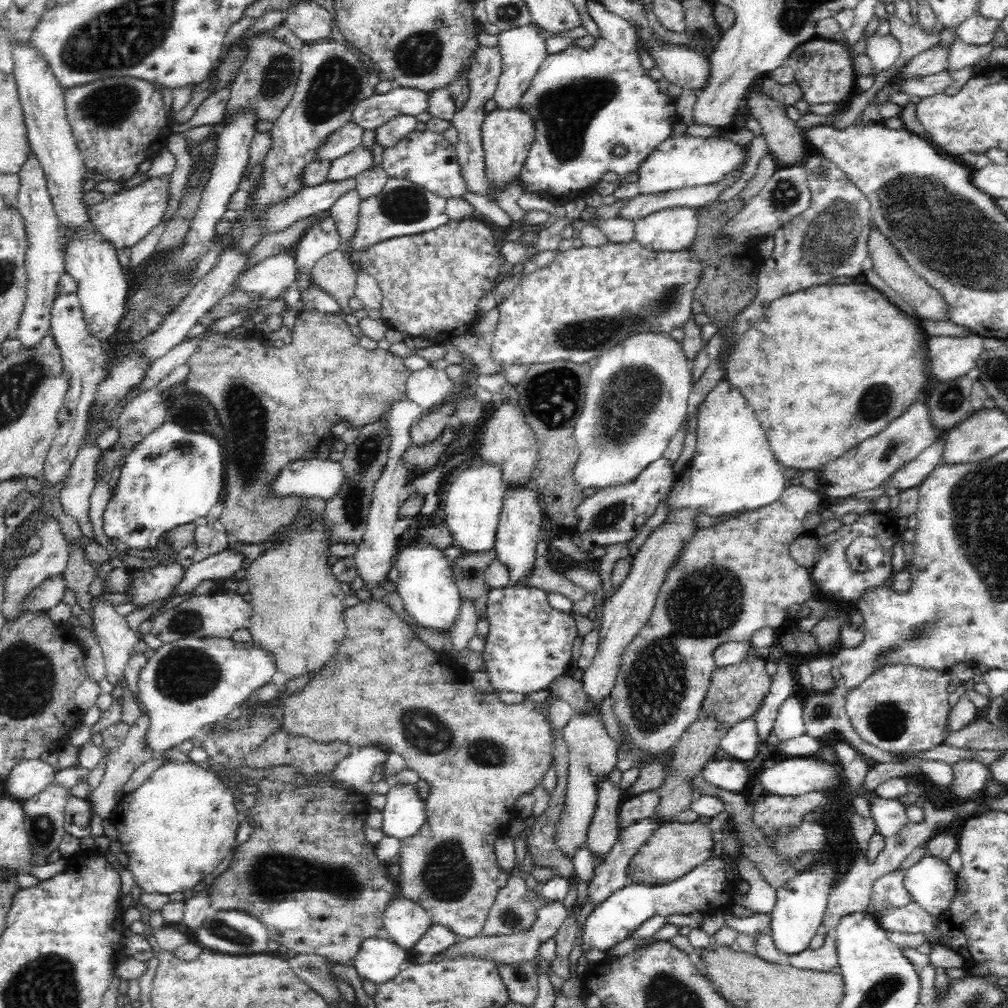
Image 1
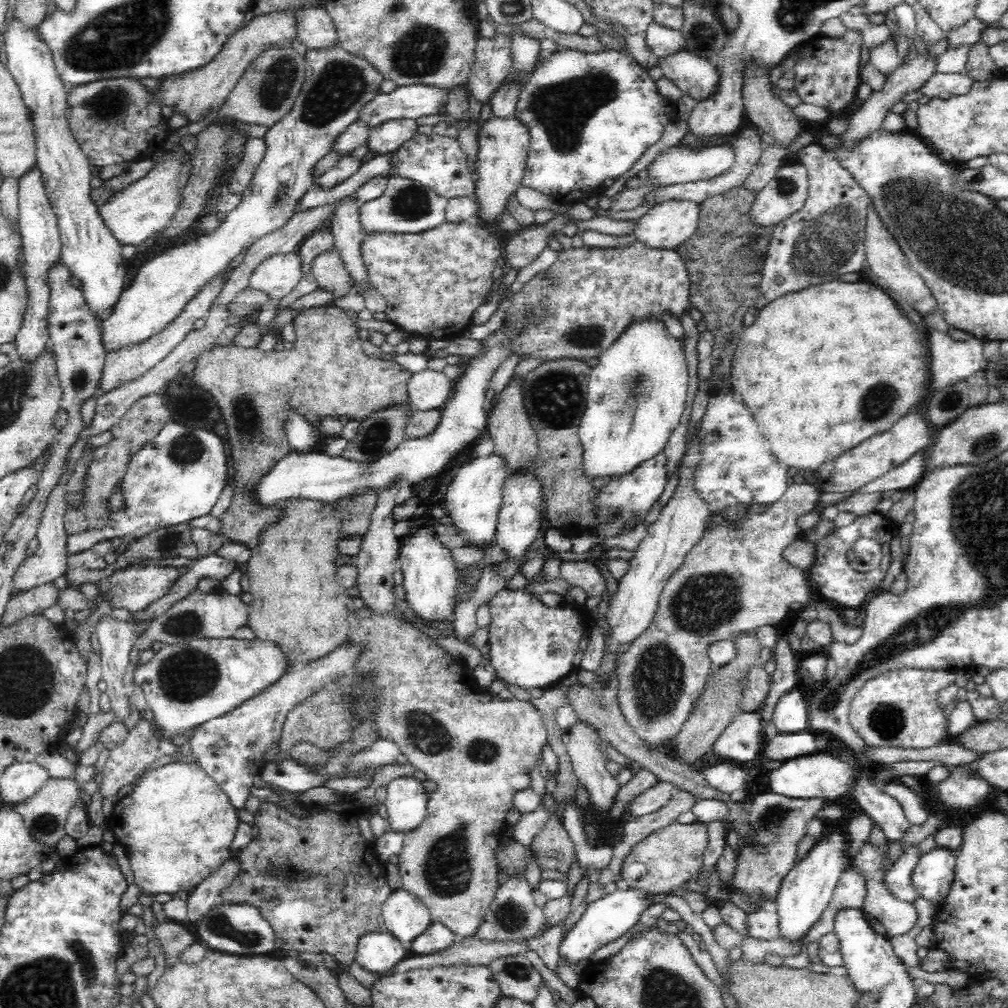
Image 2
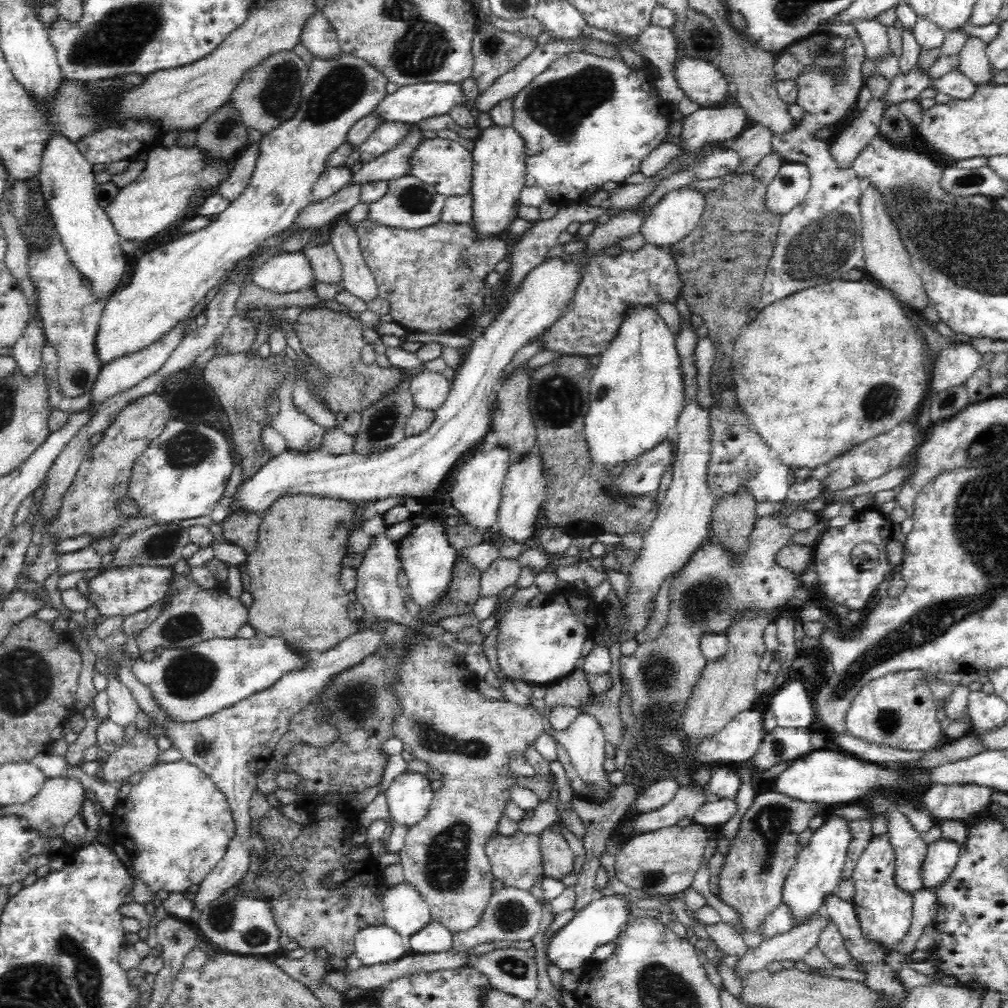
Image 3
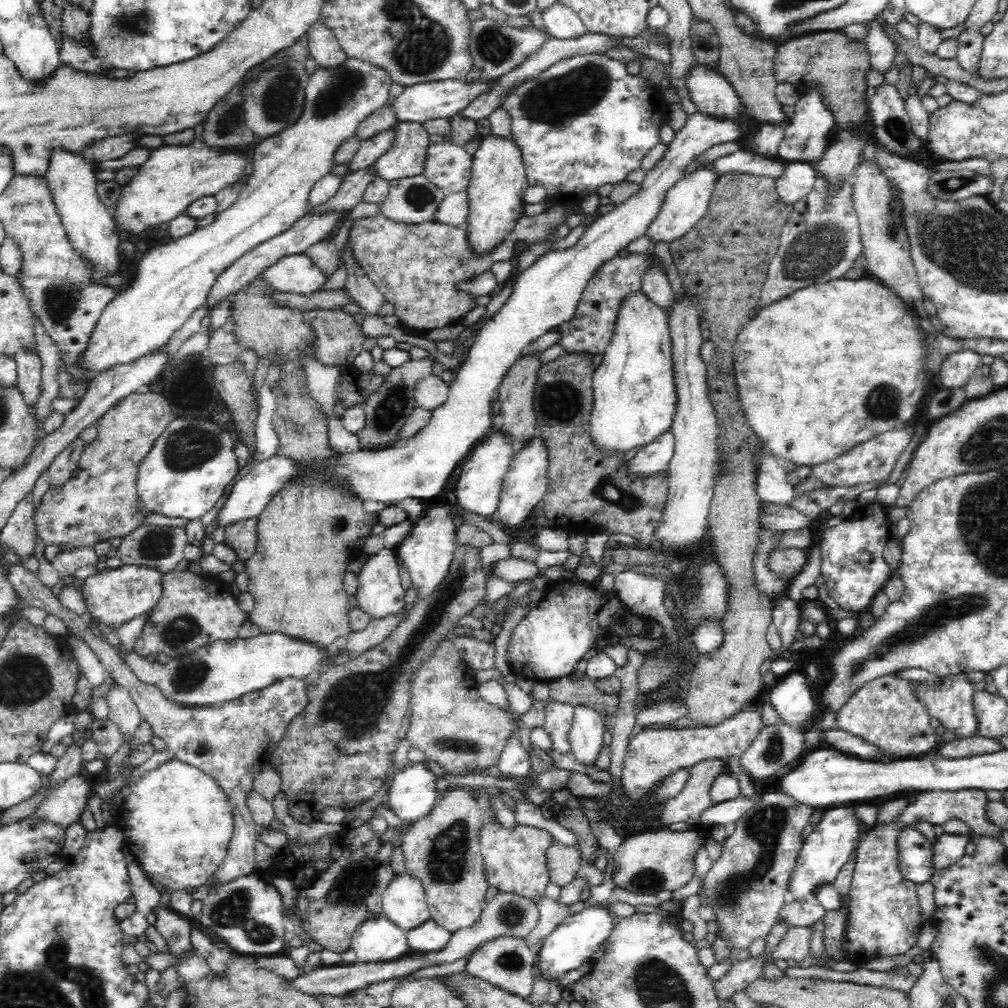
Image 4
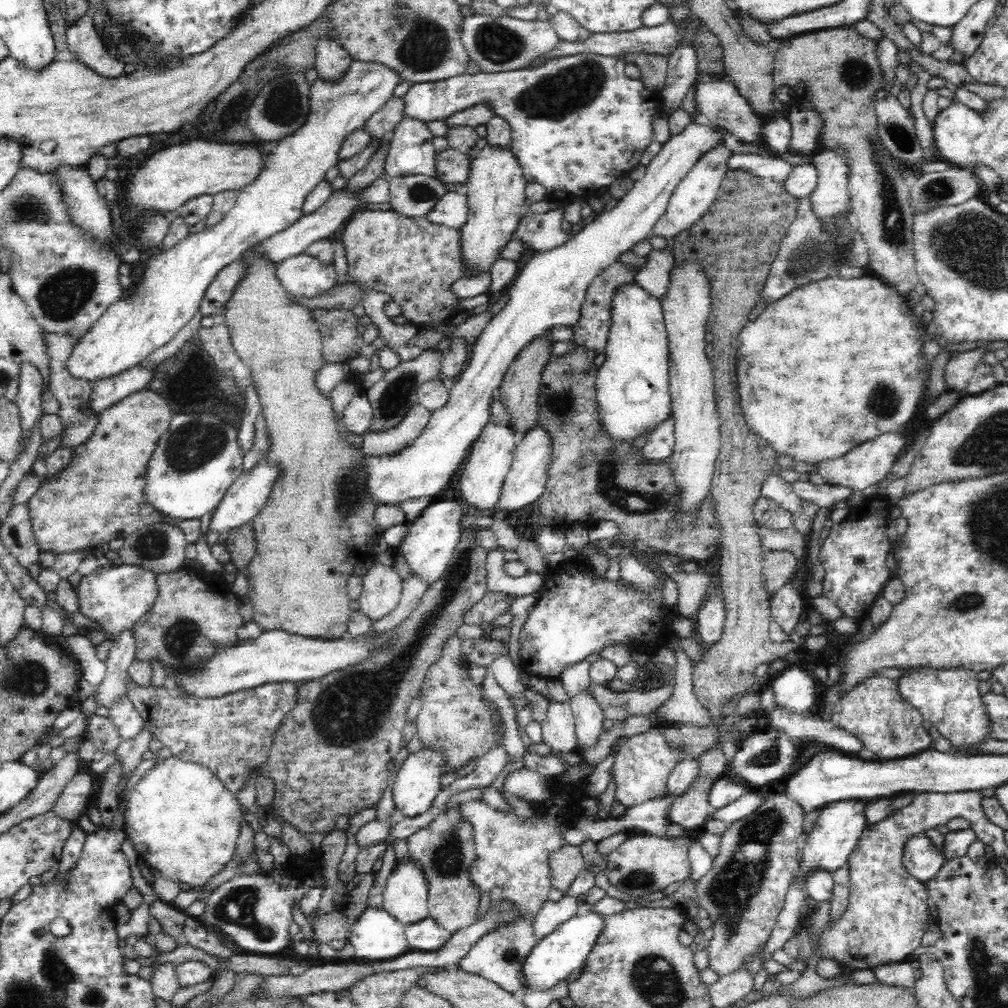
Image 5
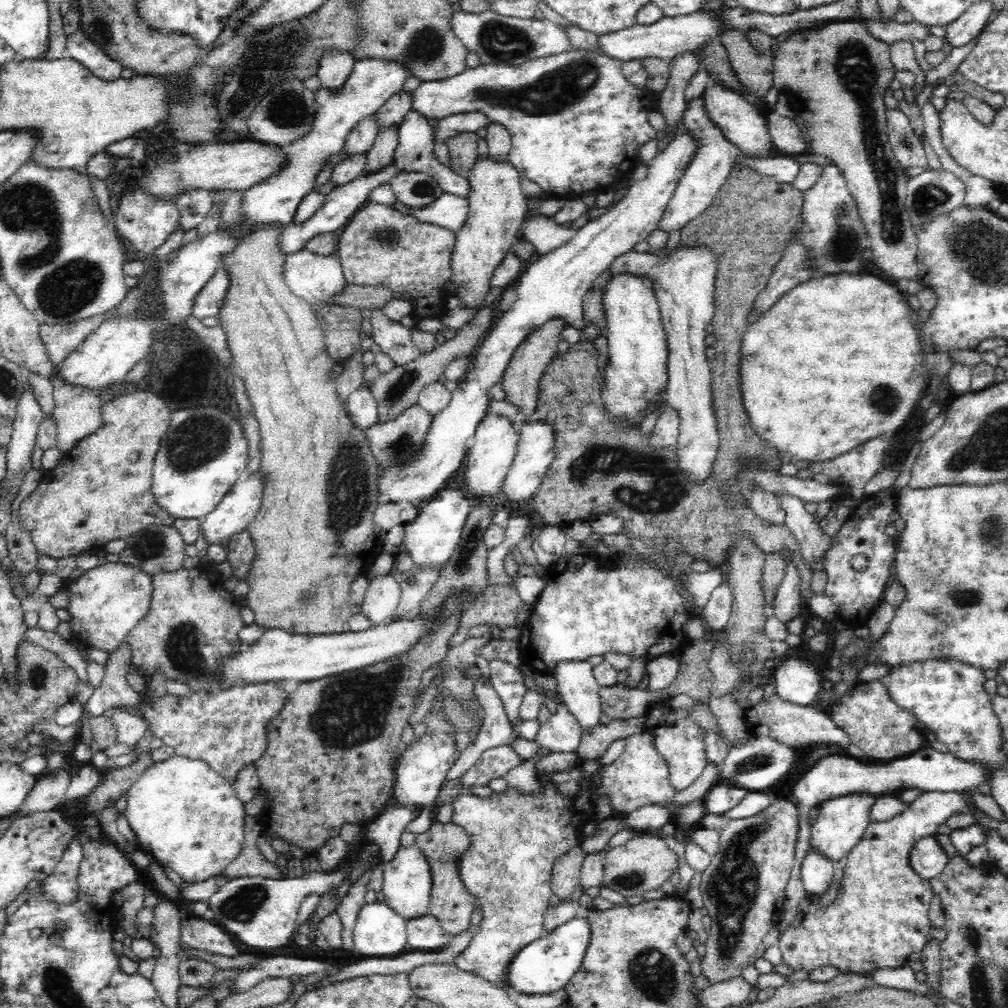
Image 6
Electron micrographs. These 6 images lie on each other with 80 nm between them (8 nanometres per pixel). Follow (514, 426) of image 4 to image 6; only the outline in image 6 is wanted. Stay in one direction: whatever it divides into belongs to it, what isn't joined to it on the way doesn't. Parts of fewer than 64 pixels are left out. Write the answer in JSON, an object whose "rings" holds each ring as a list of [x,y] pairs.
{"rings":[[[550,318],[544,325],[536,326],[531,334],[512,352],[507,368],[503,372],[503,388],[506,392],[505,400],[518,406],[524,416],[530,416],[536,410],[538,400],[538,384],[544,369],[549,362],[558,354],[558,343],[562,340],[563,330],[568,327],[566,321],[561,318]]]}

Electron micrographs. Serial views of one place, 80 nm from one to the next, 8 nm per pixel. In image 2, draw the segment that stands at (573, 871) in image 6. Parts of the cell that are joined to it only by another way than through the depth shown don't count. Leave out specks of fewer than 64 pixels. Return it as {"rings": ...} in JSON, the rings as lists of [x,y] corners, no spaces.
{"rings":[[[552,815],[542,830],[534,837],[532,849],[535,861],[542,870],[568,872],[574,860],[574,847],[566,829]]]}

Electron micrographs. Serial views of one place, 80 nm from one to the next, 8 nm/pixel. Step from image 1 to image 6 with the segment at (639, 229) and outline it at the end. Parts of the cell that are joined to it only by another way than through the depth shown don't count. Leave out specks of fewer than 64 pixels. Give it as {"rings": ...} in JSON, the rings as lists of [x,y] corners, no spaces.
{"rings":[[[703,97],[694,98],[694,100],[686,102],[681,122],[684,133],[694,135],[698,148],[696,148],[691,162],[688,162],[684,174],[679,178],[674,194],[670,198],[666,210],[660,219],[660,229],[669,233],[684,229],[688,222],[694,220],[696,216],[702,214],[712,204],[712,201],[717,196],[717,192],[722,188],[739,156],[738,148],[723,135],[721,130],[707,116]]]}

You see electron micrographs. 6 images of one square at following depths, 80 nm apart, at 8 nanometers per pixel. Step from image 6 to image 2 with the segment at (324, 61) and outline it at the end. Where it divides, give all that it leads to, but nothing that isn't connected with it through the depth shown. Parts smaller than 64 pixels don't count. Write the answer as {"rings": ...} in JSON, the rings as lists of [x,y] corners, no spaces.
{"rings":[[[323,8],[300,9],[296,14],[297,36],[306,48],[329,49],[337,44],[337,30],[331,17]]]}

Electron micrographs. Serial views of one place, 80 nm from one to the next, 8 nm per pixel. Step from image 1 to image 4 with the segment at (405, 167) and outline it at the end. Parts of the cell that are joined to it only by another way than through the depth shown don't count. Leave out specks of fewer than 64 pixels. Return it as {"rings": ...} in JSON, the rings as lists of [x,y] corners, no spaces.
{"rings":[[[450,141],[431,144],[423,175],[446,195],[464,191],[471,178],[472,158],[464,147]]]}

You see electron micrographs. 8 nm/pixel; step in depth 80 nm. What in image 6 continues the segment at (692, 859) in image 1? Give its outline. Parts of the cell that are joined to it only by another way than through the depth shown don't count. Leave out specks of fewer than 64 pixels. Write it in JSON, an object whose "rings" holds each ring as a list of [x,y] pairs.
{"rings":[[[657,834],[634,837],[626,844],[610,849],[603,861],[603,886],[608,886],[610,890],[619,892],[624,897],[644,898],[646,892],[658,888],[678,868],[676,854],[666,845],[663,837]]]}

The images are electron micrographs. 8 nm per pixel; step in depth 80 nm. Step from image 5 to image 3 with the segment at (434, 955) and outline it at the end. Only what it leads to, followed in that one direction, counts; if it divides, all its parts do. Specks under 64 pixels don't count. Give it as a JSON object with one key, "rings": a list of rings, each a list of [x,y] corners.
{"rings":[[[502,887],[492,893],[478,925],[470,931],[454,933],[451,950],[453,954],[464,954],[480,944],[498,941],[530,941],[538,932],[543,917],[543,906],[531,892],[514,887]]]}

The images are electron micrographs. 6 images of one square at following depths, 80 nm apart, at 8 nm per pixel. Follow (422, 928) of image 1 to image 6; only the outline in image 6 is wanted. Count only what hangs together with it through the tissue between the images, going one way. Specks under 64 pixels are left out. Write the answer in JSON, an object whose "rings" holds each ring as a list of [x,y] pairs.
{"rings":[[[415,844],[400,846],[394,858],[383,866],[383,895],[386,904],[406,922],[429,914],[432,873],[427,857]]]}

